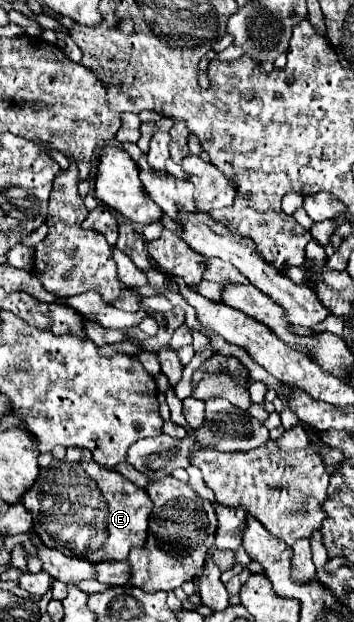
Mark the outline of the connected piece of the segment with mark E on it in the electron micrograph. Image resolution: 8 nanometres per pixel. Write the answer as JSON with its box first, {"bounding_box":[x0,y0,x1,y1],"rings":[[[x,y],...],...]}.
{"bounding_box":[23,447,153,563],"rings":[[[69,447],[61,461],[53,461],[49,467],[41,469],[33,489],[23,495],[23,505],[33,515],[33,531],[47,547],[75,555],[79,559],[91,559],[91,563],[125,561],[131,547],[143,547],[147,541],[149,515],[153,509],[153,503],[143,489],[133,485],[121,473],[95,463],[91,451],[83,447]]]}

